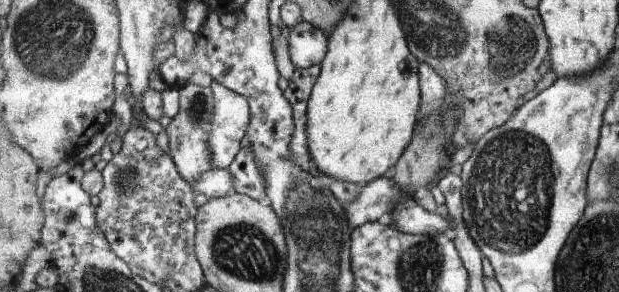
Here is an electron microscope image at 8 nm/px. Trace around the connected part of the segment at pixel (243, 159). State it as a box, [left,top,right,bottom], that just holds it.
[229,147,271,205]

